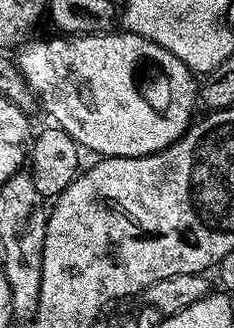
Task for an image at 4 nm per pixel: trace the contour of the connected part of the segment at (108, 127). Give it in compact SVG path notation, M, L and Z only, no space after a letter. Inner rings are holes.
M113 29L107 31L105 35L67 36L60 33L55 37L57 39L33 38L31 41L25 42L18 51L18 66L26 77L30 89L36 94L37 104L42 108L42 111L44 107L45 113L52 118L49 120L66 133L70 133L72 140L80 144L85 152L93 151L93 156L96 157L107 157L109 155L114 157L142 157L143 155L153 155L162 149L166 149L174 141L181 139L184 132L192 126L194 116L197 114L197 112L195 113L196 103L198 107L198 79L194 72L180 61L174 53L170 53L170 49L164 49L162 45L158 45L146 37L123 29Z

